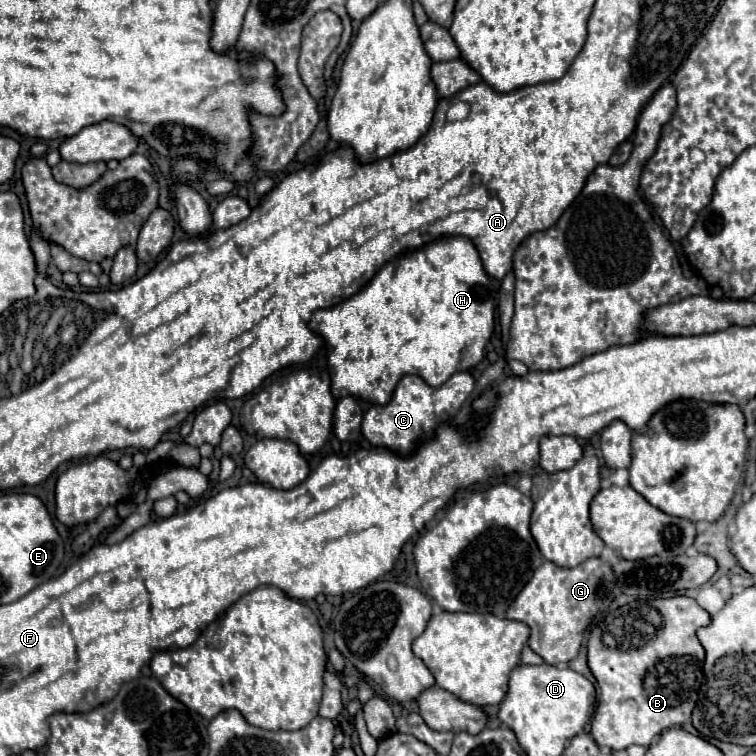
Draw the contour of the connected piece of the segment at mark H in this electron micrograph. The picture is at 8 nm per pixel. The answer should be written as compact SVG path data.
M446 237L446 239L438 239L434 243L428 243L424 245L422 249L418 251L408 251L408 253L402 253L400 257L396 257L394 261L386 263L378 273L376 277L362 289L358 291L356 295L352 295L350 299L342 301L340 305L332 307L332 309L322 309L322 311L316 311L308 323L308 327L318 335L322 337L324 345L326 345L326 355L328 355L328 371L332 373L332 395L338 399L342 395L350 395L350 397L358 397L358 399L364 399L368 403L374 403L374 405L386 405L394 393L394 387L396 383L404 377L404 375L418 375L422 377L430 387L440 387L450 375L454 375L456 371L468 371L472 369L474 365L478 365L484 357L484 347L492 335L492 329L494 329L494 287L492 287L492 281L490 277L486 275L486 271L482 269L482 261L478 257L478 251L476 247L472 245L470 239L466 237Z

